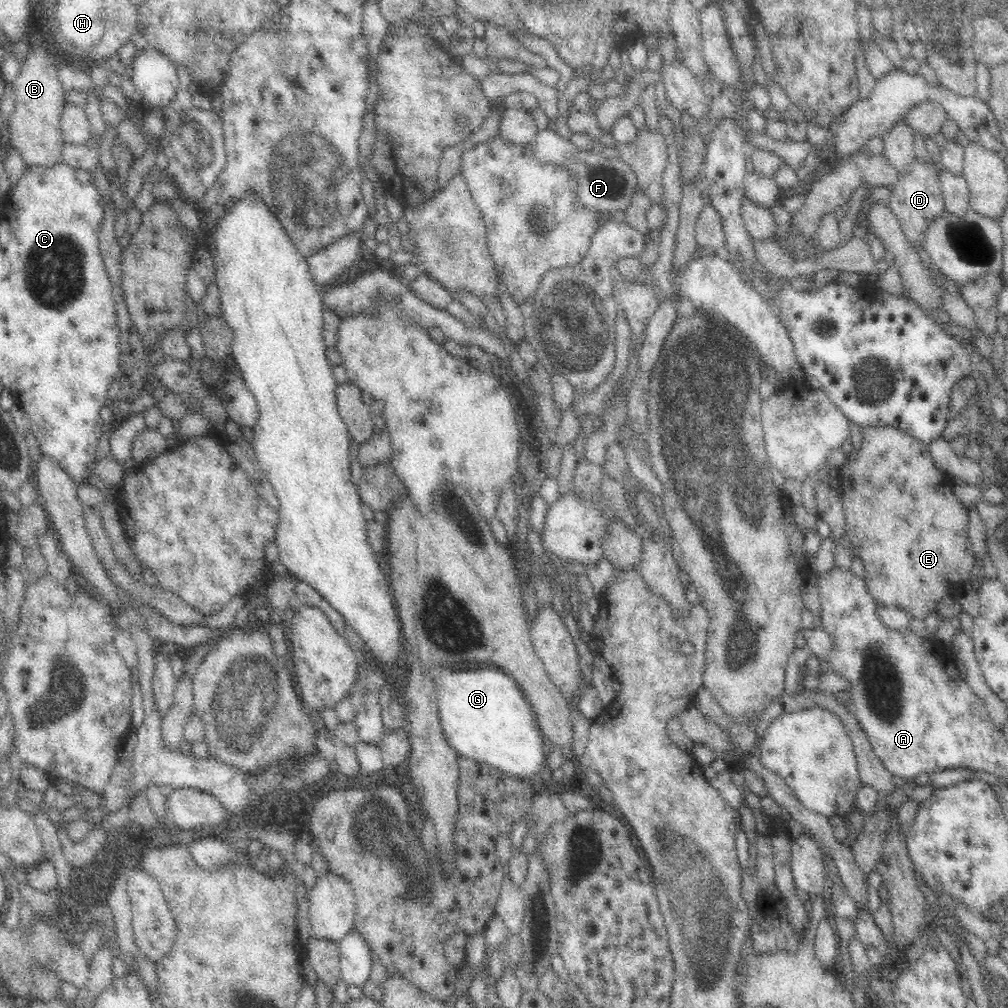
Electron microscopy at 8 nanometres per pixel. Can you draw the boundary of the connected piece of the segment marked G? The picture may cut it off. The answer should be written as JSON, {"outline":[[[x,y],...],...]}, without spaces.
{"outline":[[[498,668],[438,674],[434,693],[442,735],[459,757],[486,763],[522,779],[545,766],[547,748],[532,709],[521,688]]]}

